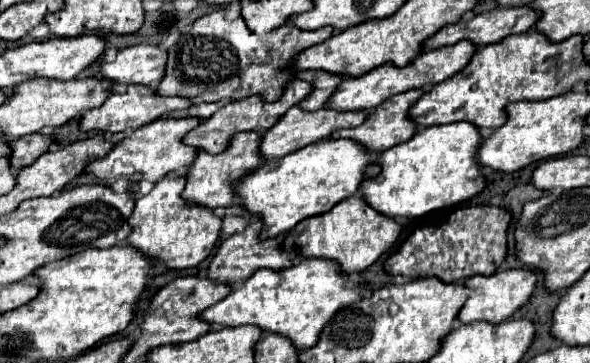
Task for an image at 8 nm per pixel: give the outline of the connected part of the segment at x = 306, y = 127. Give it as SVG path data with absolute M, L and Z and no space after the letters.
M294 106L262 136L260 154L262 154L264 160L286 156L286 154L290 154L290 152L294 152L298 148L304 148L306 144L312 144L312 142L328 138L338 128L360 126L364 122L364 118L366 118L366 114L362 114L362 112L336 112L336 110L328 110L328 108L316 110L316 112L304 112L302 108Z

